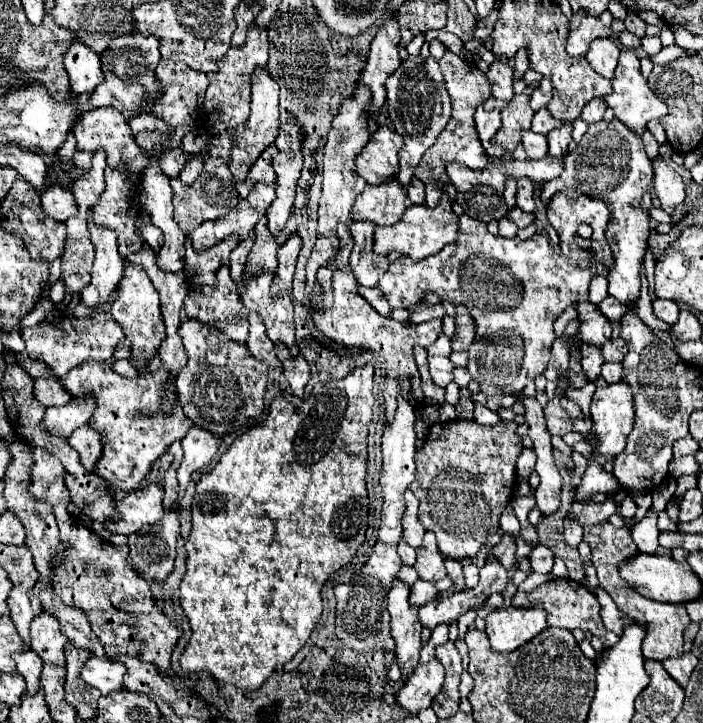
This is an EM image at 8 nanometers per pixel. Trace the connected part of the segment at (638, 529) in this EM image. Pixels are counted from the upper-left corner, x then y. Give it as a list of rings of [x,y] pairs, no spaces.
[[[648,512],[646,518],[632,528],[632,538],[634,538],[638,550],[644,552],[644,554],[654,554],[656,548],[658,548],[658,528],[656,528],[656,520],[658,520],[658,514]]]

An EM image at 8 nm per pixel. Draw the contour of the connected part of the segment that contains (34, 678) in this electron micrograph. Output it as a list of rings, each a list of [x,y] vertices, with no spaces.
[[[28,650],[22,654],[14,654],[14,662],[16,662],[16,670],[22,674],[22,678],[28,684],[28,694],[34,696],[38,692],[42,660],[38,660],[38,656],[34,656],[32,650]]]

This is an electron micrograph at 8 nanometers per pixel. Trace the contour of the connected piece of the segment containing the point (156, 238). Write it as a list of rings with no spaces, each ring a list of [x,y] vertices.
[[[144,224],[144,226],[142,226],[142,236],[144,236],[144,240],[152,246],[154,252],[158,252],[158,250],[162,248],[162,244],[164,244],[164,240],[162,240],[162,230],[160,230],[160,228],[154,228],[154,224]]]

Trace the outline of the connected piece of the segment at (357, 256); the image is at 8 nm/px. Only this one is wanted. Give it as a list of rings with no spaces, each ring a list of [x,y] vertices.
[[[362,220],[350,226],[354,238],[354,250],[350,254],[352,272],[362,286],[378,286],[378,278],[389,268],[388,256],[377,255],[372,252],[372,236],[376,224]]]

